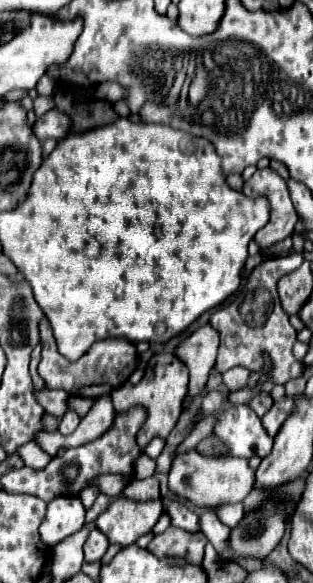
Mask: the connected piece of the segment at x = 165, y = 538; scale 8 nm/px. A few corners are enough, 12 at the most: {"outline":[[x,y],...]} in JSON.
{"outline":[[176,527],[146,549],[156,557],[184,557],[200,565],[208,539]]}

